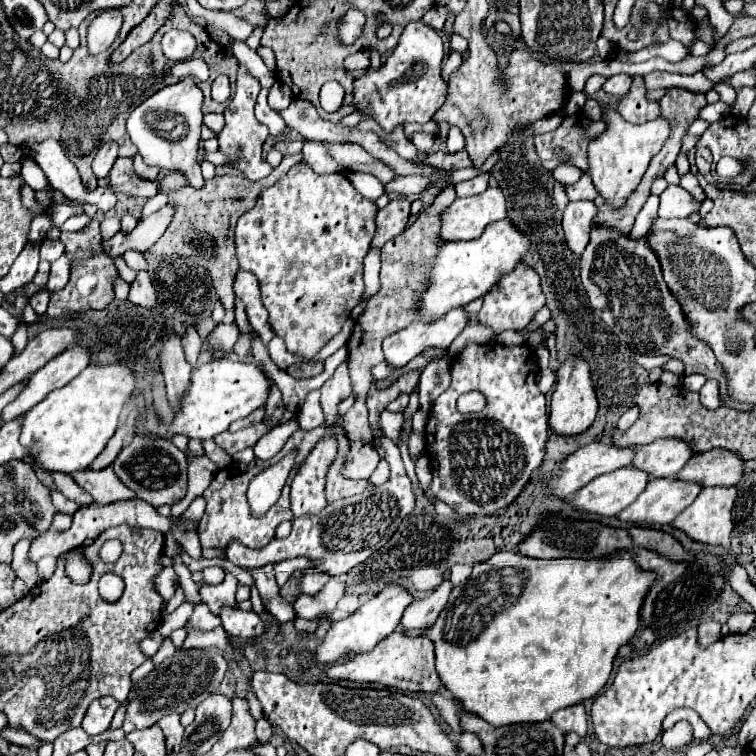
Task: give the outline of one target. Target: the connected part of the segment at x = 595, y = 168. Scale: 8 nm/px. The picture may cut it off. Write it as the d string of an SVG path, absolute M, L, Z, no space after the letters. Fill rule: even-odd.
M604 106L602 120L606 122L606 130L600 136L592 138L588 144L588 174L600 196L606 198L610 206L618 208L638 186L652 156L656 156L662 150L664 142L670 138L672 124L666 116L658 116L642 124L632 124L626 122L612 106Z

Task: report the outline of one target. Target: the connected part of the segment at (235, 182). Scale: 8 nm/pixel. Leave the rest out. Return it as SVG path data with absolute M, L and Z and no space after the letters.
M300 154L296 156L286 156L280 166L262 180L248 180L244 176L214 176L212 180L204 180L202 188L190 186L188 178L180 172L170 172L162 180L158 180L158 190L168 194L168 202L174 204L176 212L172 216L170 226L162 234L162 238L148 250L154 256L168 256L168 254L178 254L186 258L198 258L198 264L204 266L210 272L212 286L216 288L216 294L222 302L224 308L234 310L234 294L232 294L232 278L236 276L236 258L234 258L234 246L232 246L232 234L236 220L248 212L262 190L270 188L276 180L280 180L286 170L294 164L300 162Z

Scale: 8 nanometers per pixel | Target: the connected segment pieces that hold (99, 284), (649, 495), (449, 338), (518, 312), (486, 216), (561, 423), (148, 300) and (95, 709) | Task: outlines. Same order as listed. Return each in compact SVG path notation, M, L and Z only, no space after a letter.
M92 220L84 230L80 232L62 232L60 242L66 246L66 258L70 260L70 282L58 290L52 292L50 304L46 310L46 316L58 318L62 314L70 312L84 312L88 308L106 308L112 300L112 278L118 276L112 260L102 250L102 236L100 236L100 222Z
M654 478L646 490L618 514L620 520L634 526L662 526L670 524L680 510L688 508L702 486L698 482L684 482L678 478Z
M464 306L452 308L442 318L430 322L416 320L404 330L384 340L386 362L400 368L428 346L448 348L458 338L458 334L466 328L466 324L468 324L468 314Z
M520 262L512 274L504 276L498 282L498 286L484 296L484 306L478 312L478 322L490 326L494 334L500 334L502 330L524 330L542 306L544 306L544 294L540 288L540 276L532 266Z
M488 188L482 194L456 198L444 212L444 226L440 236L446 242L474 240L482 234L484 226L506 216L506 200L500 188Z
M570 354L556 370L556 388L550 398L550 428L552 432L564 436L580 434L594 422L596 412L598 412L598 400L590 378L588 362L580 354Z
M146 270L136 272L136 280L130 284L130 292L128 292L128 300L140 306L150 308L152 312L158 312L158 304L156 304L156 290L152 288L150 276Z
M104 696L104 698L98 698L94 700L88 710L86 710L86 716L82 720L81 727L86 734L90 736L96 736L96 734L102 734L104 730L108 730L116 710L118 710L120 702L112 696Z

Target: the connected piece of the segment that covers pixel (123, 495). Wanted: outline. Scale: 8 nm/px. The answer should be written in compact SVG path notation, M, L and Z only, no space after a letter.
M106 466L102 470L90 470L90 468L80 470L80 472L72 474L72 478L98 504L110 504L110 502L116 502L116 500L136 498L136 494L120 482L120 478L114 474L114 470L110 466Z

